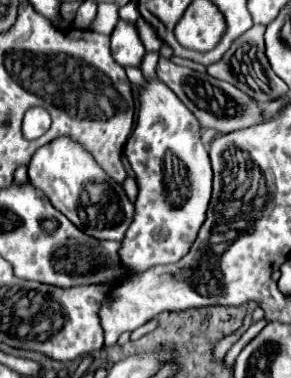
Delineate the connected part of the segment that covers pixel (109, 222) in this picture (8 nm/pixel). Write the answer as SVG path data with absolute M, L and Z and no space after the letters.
M58 137L44 149L38 149L28 165L30 183L40 189L48 201L64 213L80 231L96 239L122 241L124 231L128 229L134 207L126 197L120 183L106 177L98 163L88 157L88 153L68 137Z

